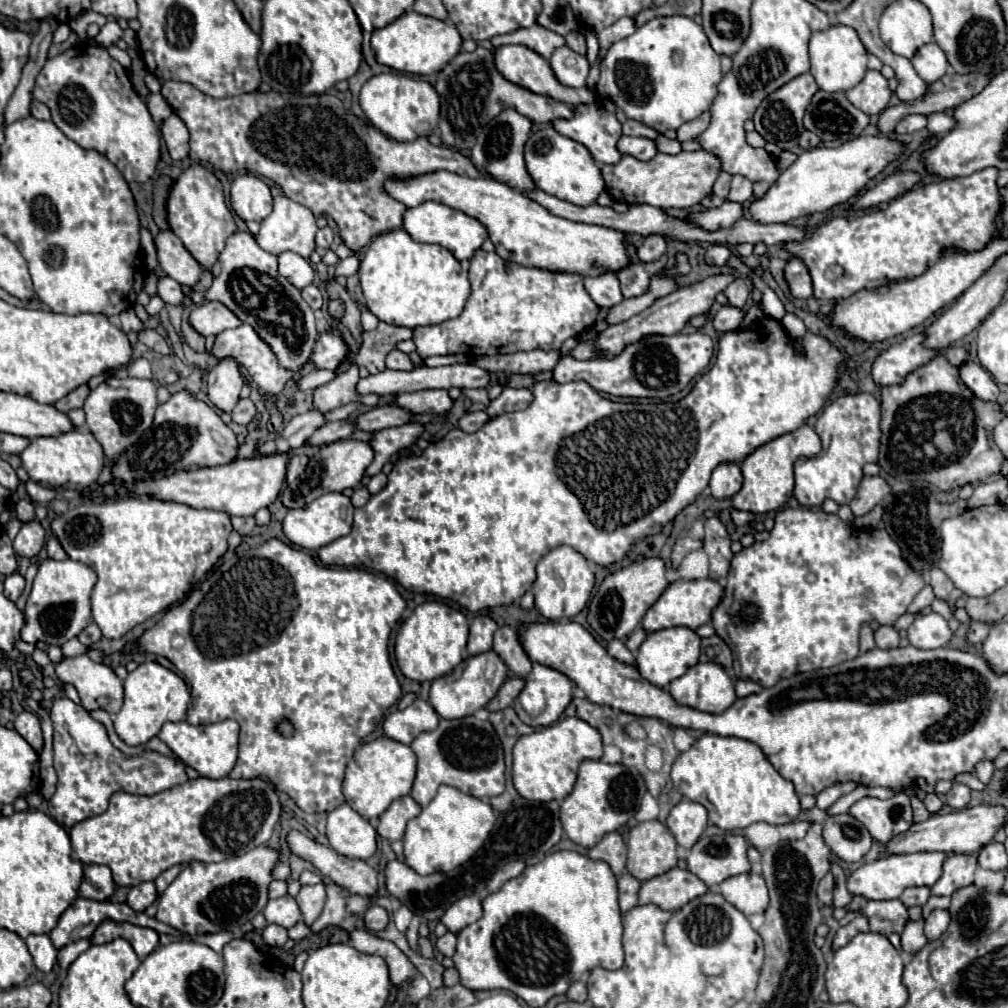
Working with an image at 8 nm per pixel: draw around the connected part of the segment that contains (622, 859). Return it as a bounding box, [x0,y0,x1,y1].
[588,832,626,878]

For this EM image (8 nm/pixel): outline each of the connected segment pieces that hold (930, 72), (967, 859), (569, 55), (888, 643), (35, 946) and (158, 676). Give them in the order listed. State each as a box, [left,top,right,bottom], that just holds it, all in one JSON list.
[[910,42,948,84],[932,854,978,896],[550,46,588,88],[874,626,900,648],[26,934,56,972],[114,662,190,746]]

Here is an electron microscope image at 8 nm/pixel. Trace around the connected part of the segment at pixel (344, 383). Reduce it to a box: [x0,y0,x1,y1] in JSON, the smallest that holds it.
[314,365,377,412]

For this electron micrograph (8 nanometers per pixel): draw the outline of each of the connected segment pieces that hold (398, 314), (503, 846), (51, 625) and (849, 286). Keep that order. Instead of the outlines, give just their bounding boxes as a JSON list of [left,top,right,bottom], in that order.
[[358,228,470,328],[384,796,562,922],[22,558,96,646],[786,168,1000,300]]

